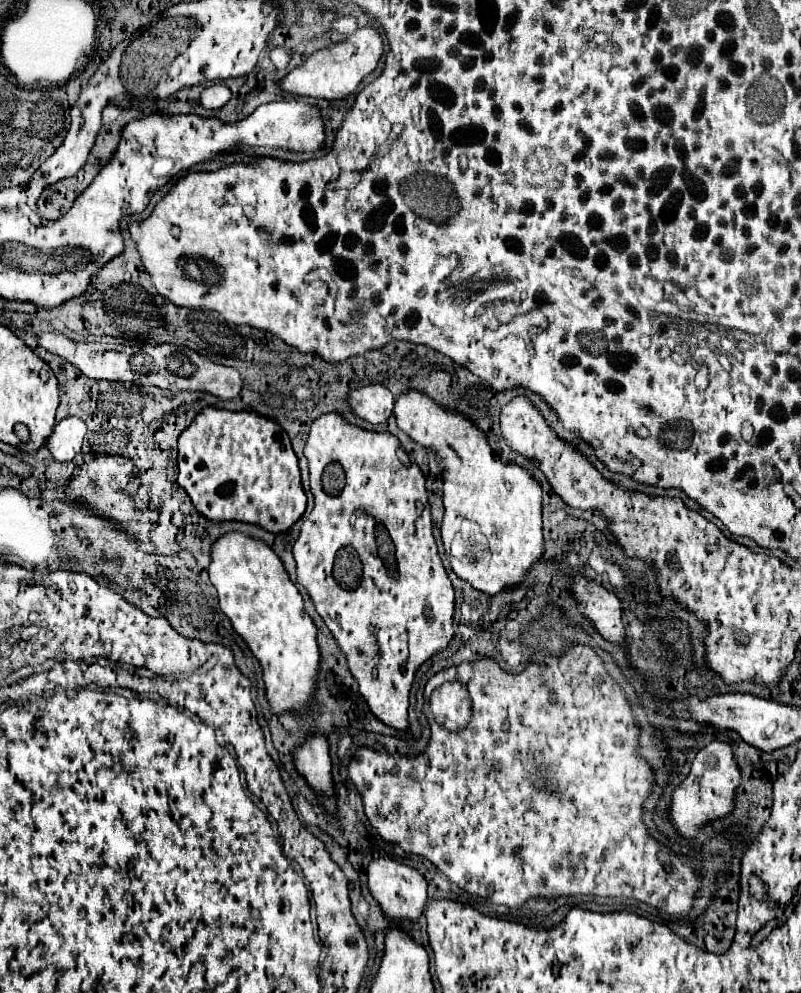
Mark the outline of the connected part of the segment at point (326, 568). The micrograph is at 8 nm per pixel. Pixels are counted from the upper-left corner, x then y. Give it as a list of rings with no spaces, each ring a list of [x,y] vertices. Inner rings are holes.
[[[326,413],[320,415],[312,427],[310,427],[310,435],[304,447],[304,455],[308,459],[308,469],[310,469],[310,491],[314,495],[314,509],[310,513],[310,517],[302,523],[302,531],[300,537],[294,543],[294,559],[296,559],[296,575],[298,575],[298,583],[306,587],[318,615],[324,619],[326,627],[332,631],[338,647],[342,649],[346,661],[348,661],[348,669],[352,673],[352,677],[358,681],[358,691],[364,697],[364,701],[368,703],[368,709],[384,723],[390,725],[398,731],[406,731],[408,729],[408,703],[410,703],[410,689],[414,683],[414,675],[418,671],[418,667],[430,659],[436,651],[442,651],[448,647],[450,639],[454,637],[454,589],[452,583],[444,571],[444,565],[440,561],[438,549],[436,549],[436,541],[432,537],[432,519],[430,519],[430,505],[428,505],[428,491],[424,485],[424,475],[420,471],[420,467],[416,463],[406,463],[406,459],[402,457],[402,449],[400,449],[400,441],[390,435],[390,433],[376,433],[376,431],[364,431],[356,425],[346,423],[338,413]],[[382,523],[386,527],[386,531],[390,533],[390,539],[396,545],[396,559],[398,559],[398,577],[392,579],[390,573],[384,569],[382,559],[378,557],[378,547],[376,547],[376,525]]]

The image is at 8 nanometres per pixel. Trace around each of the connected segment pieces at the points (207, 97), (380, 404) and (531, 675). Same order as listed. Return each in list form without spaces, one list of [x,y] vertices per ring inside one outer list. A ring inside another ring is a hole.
[[[208,85],[200,93],[200,105],[206,109],[220,109],[230,101],[232,93],[226,85]]]
[[[374,383],[350,391],[348,407],[354,415],[366,419],[372,425],[378,425],[392,415],[394,397],[384,385]]]
[[[584,645],[570,647],[568,653],[564,653],[562,657],[536,657],[536,661],[530,663],[518,675],[510,675],[502,671],[498,663],[488,657],[482,657],[474,663],[462,663],[458,667],[450,667],[446,671],[436,673],[424,689],[424,698],[423,710],[431,731],[430,747],[424,755],[402,757],[402,755],[388,755],[362,747],[348,767],[350,779],[356,783],[362,795],[368,821],[372,823],[372,827],[380,831],[380,835],[386,841],[398,843],[406,853],[416,853],[430,859],[444,875],[448,875],[452,883],[466,889],[468,893],[488,897],[492,903],[500,903],[512,909],[518,909],[528,899],[538,899],[538,897],[600,895],[600,897],[632,897],[666,913],[688,915],[698,889],[698,873],[686,859],[676,857],[668,847],[654,841],[642,823],[642,803],[652,787],[652,767],[644,763],[640,757],[636,757],[638,727],[634,725],[634,713],[628,701],[624,699],[622,689],[608,677],[604,663],[600,661],[600,657],[596,657],[596,653],[590,647]],[[448,681],[460,681],[470,691],[470,699],[472,699],[470,733],[446,731],[444,727],[433,721],[429,713],[432,691]]]

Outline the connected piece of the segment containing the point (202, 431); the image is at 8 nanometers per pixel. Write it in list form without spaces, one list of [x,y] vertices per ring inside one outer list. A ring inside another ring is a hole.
[[[206,407],[178,439],[178,485],[188,493],[194,509],[210,521],[242,521],[258,525],[270,533],[288,531],[306,509],[306,493],[300,483],[298,459],[282,427],[266,417],[248,411],[224,411]]]

